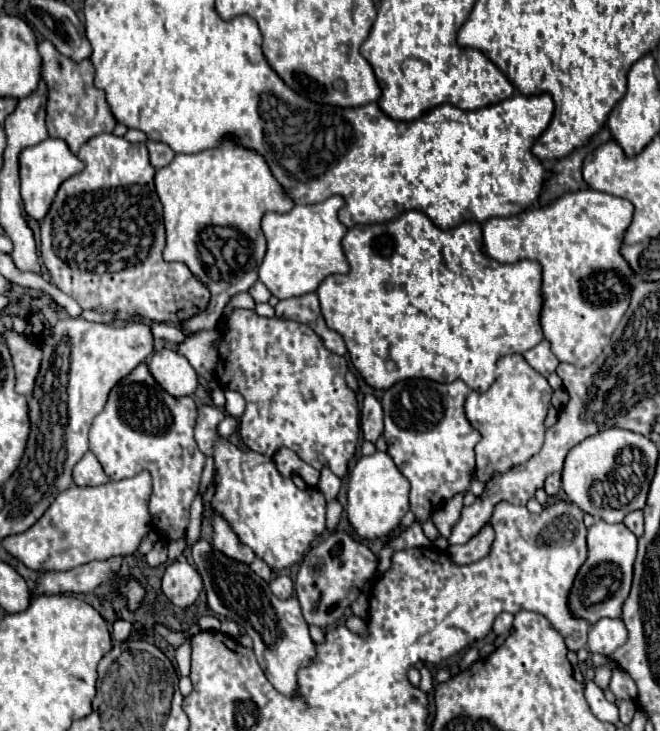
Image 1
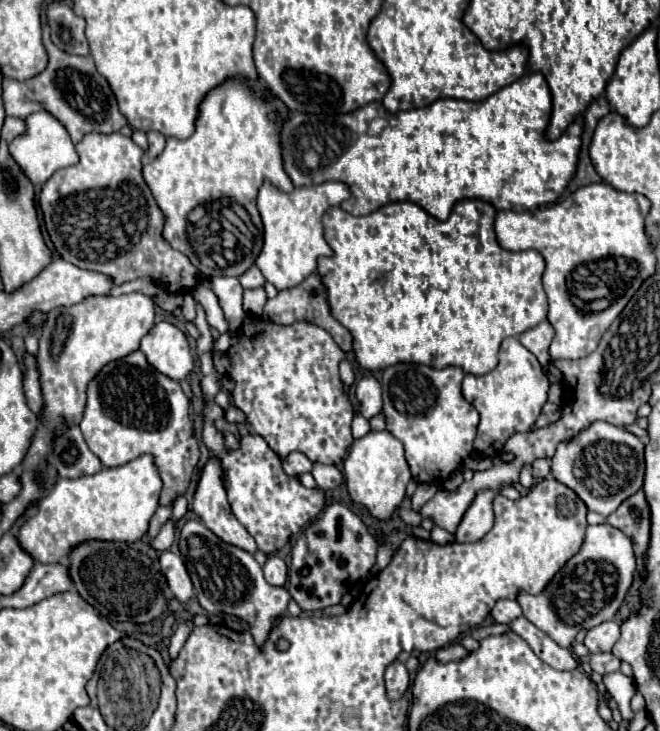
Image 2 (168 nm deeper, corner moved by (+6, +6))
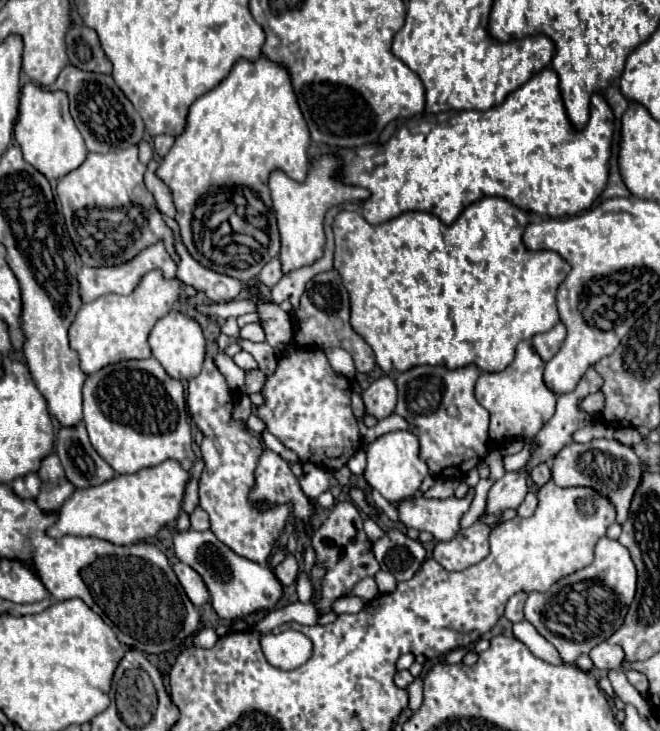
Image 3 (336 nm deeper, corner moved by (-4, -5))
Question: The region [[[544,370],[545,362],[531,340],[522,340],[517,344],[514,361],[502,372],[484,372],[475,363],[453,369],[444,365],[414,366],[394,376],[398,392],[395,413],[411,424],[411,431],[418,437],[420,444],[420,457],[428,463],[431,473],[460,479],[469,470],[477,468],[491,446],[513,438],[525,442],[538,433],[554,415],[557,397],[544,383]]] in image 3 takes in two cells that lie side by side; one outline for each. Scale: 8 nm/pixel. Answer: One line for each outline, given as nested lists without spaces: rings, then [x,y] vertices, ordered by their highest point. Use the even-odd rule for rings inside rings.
[[[522,340],[517,344],[514,361],[502,372],[481,371],[475,384],[475,398],[490,414],[489,438],[492,446],[513,438],[525,442],[554,415],[557,397],[544,383],[544,370],[545,362],[536,352],[532,341]]]
[[[473,363],[453,369],[444,365],[420,365],[394,376],[398,392],[395,413],[411,424],[411,431],[420,444],[420,457],[428,463],[435,476],[464,477],[469,470],[477,468],[492,446],[489,438],[490,414],[475,398],[475,384],[480,373],[481,369]]]

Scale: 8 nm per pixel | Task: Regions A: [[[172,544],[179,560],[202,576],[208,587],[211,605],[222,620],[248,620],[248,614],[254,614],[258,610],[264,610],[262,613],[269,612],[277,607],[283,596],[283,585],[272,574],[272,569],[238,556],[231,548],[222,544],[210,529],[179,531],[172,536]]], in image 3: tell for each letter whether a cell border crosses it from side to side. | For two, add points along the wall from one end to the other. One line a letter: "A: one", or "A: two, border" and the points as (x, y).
A: one

